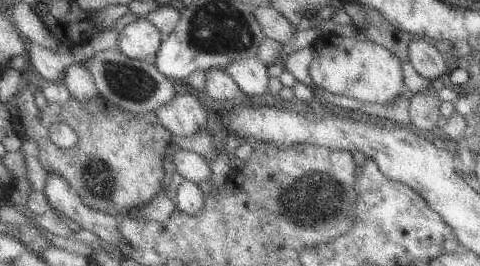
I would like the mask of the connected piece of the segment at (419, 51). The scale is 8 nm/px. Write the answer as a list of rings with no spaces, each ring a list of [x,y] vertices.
[[[428,39],[412,41],[409,44],[408,58],[419,76],[433,82],[447,75],[447,60]]]

